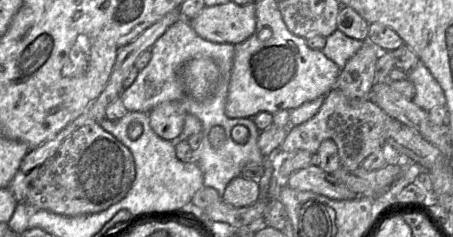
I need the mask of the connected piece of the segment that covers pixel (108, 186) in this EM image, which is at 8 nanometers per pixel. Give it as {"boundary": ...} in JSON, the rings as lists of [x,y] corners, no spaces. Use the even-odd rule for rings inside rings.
{"boundary":[[[84,123],[82,126],[77,128],[69,137],[67,137],[56,152],[48,158],[43,165],[39,168],[38,172],[30,182],[28,187],[27,195],[25,198],[25,202],[28,204],[43,210],[47,210],[56,214],[64,215],[64,216],[80,216],[80,215],[88,215],[102,212],[108,209],[113,204],[118,203],[128,194],[131,189],[136,177],[136,168],[135,168],[135,160],[131,153],[131,151],[116,137],[114,137],[109,132],[105,131],[100,123]]]}

